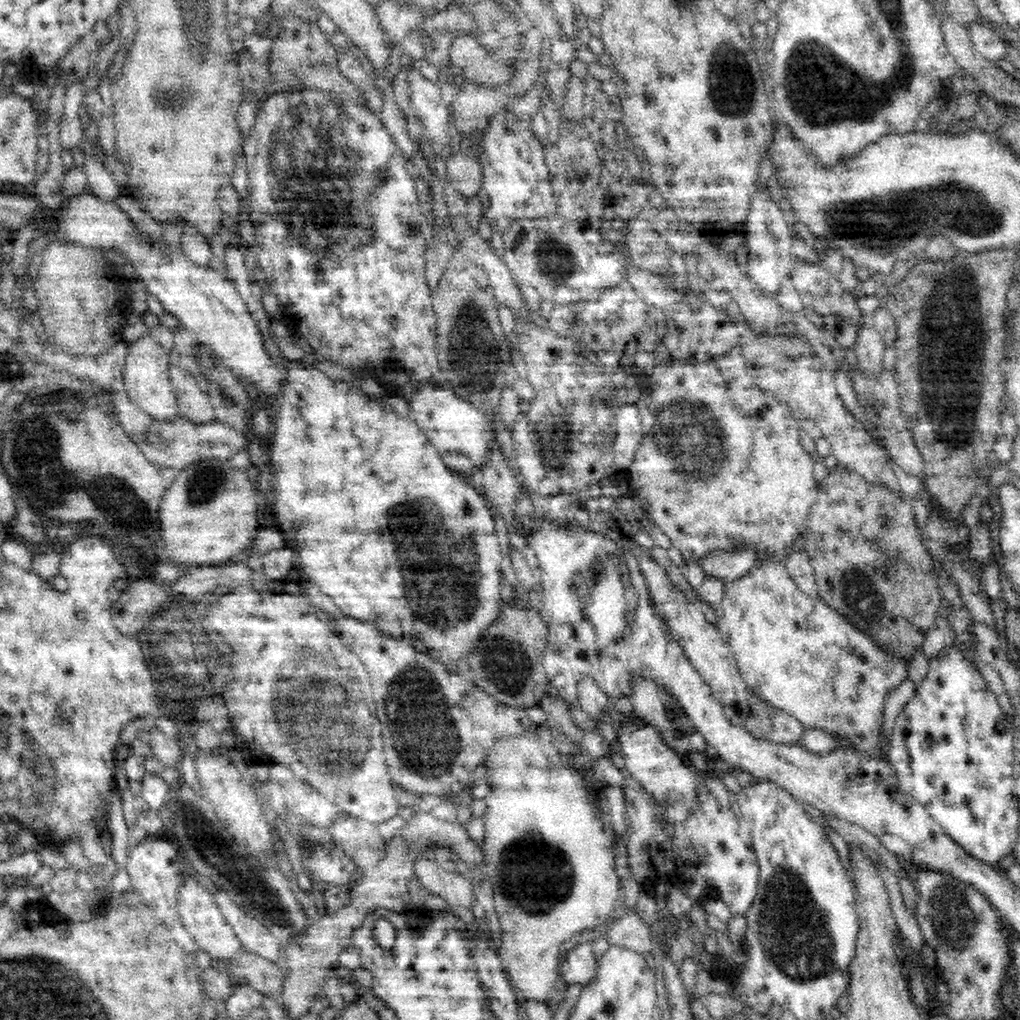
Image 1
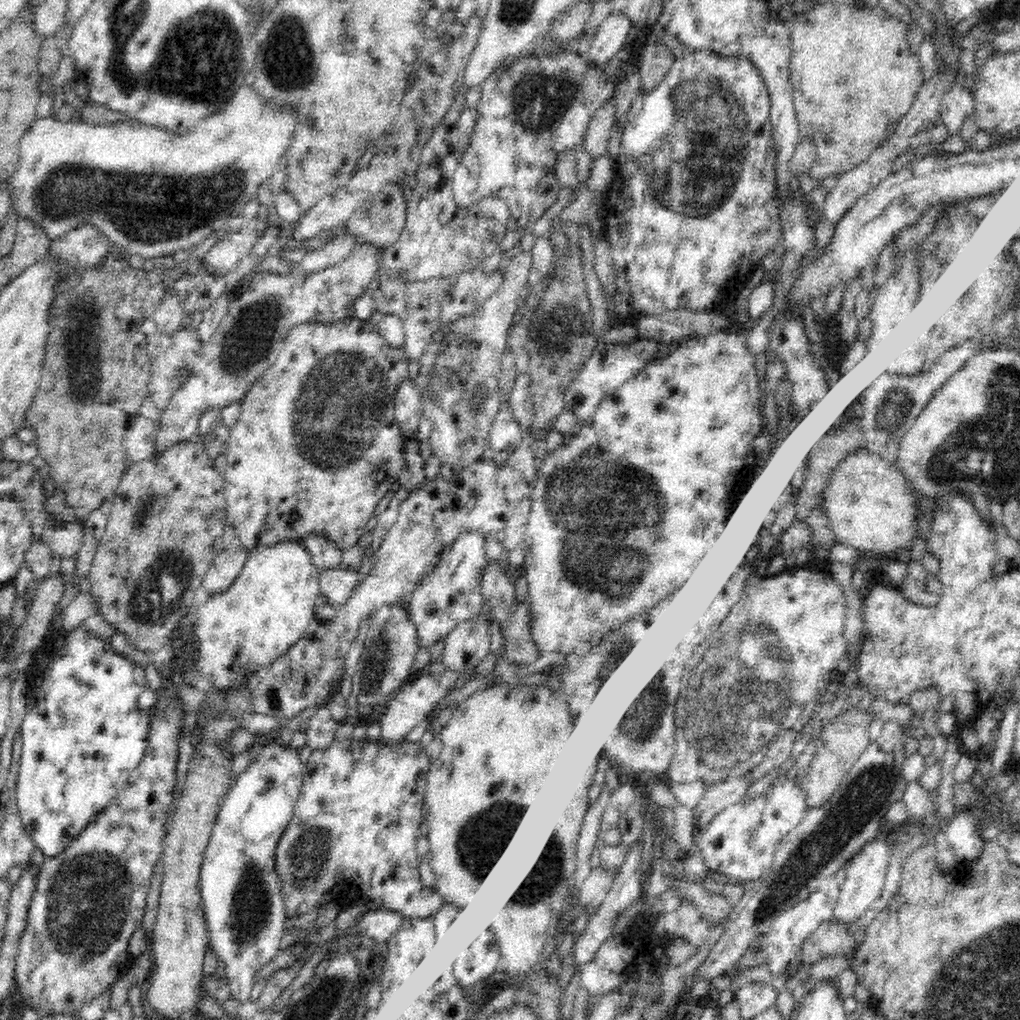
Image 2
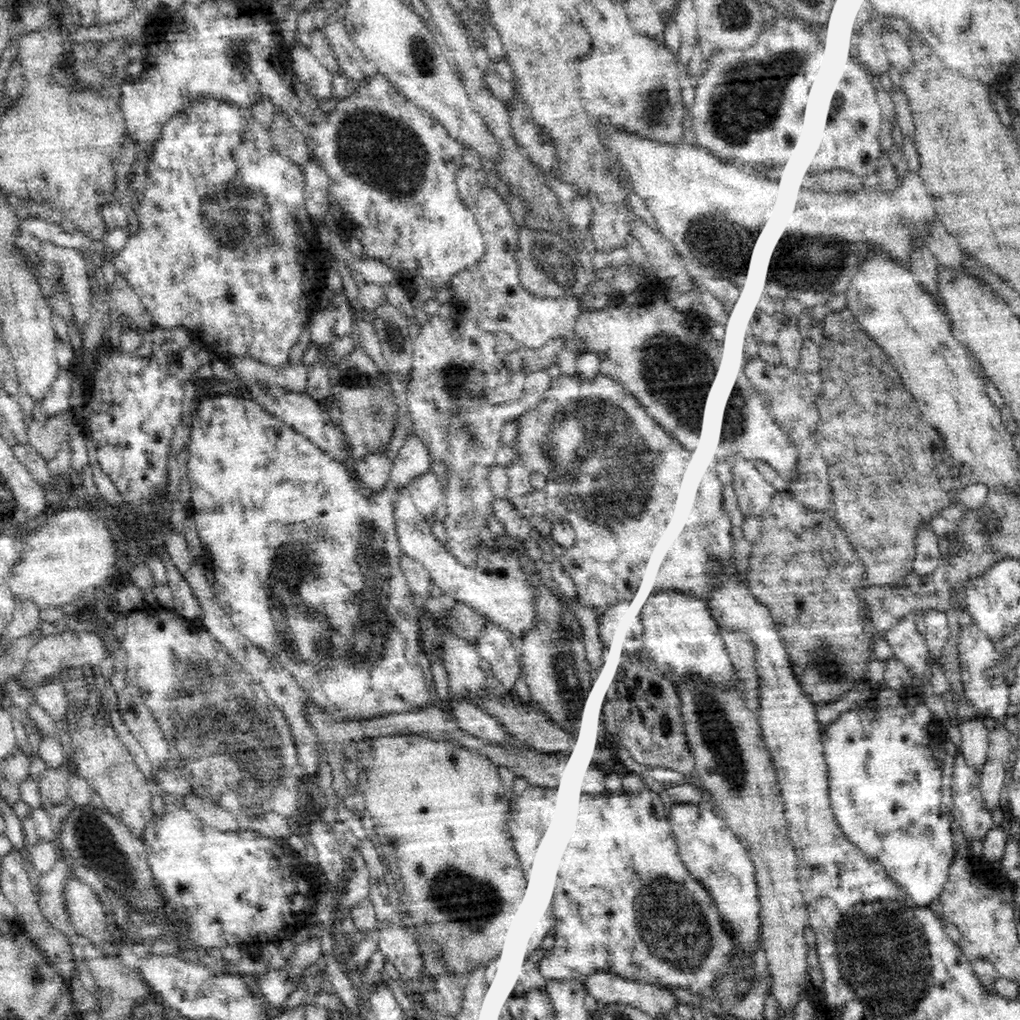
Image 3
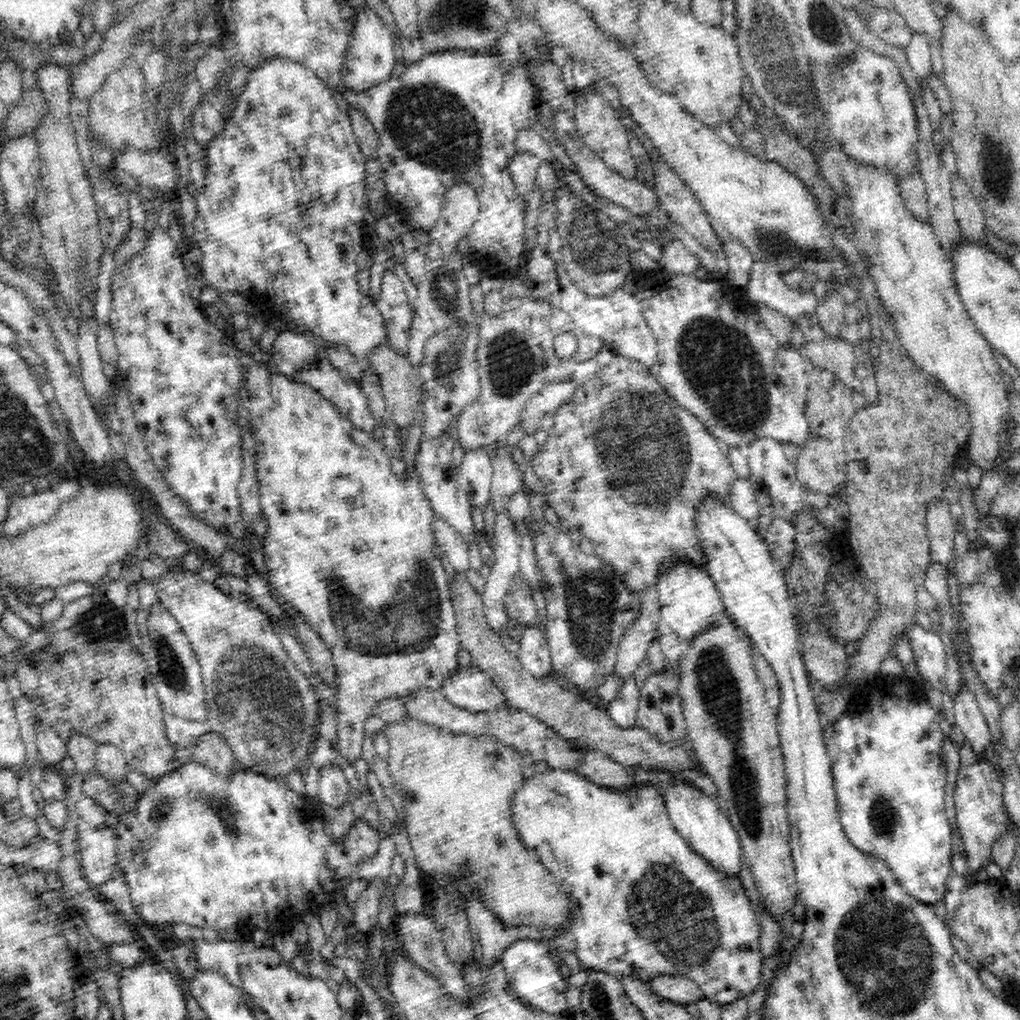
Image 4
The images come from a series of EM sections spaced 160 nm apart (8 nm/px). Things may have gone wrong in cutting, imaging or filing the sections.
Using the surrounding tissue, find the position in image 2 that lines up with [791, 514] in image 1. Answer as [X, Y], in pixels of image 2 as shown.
[240, 495]

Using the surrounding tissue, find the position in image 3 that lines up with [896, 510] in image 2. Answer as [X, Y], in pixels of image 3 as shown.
[64, 555]

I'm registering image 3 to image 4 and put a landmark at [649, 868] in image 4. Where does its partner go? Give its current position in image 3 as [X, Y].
[649, 882]

